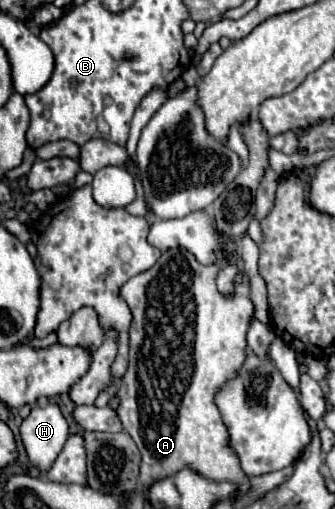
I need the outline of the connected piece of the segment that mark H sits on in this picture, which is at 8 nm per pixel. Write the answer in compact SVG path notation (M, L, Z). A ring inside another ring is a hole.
M46 402L44 406L32 406L28 418L20 426L20 438L28 452L28 458L40 470L48 470L56 460L62 444L68 436L68 422L58 404Z

